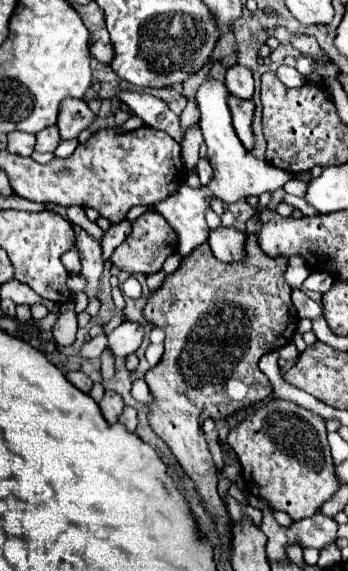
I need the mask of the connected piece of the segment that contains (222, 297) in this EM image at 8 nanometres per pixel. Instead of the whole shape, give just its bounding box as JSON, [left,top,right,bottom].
[145,243,297,543]

